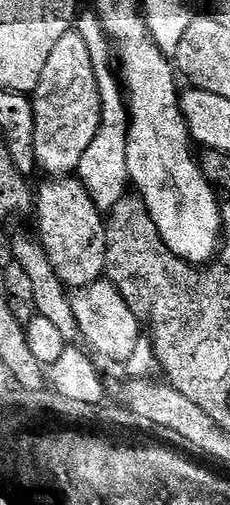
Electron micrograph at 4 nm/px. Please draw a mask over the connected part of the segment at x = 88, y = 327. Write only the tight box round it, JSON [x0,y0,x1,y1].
[71,279,142,363]

